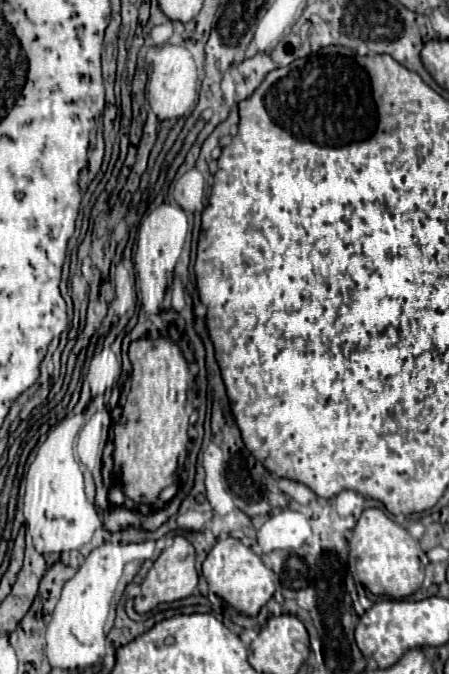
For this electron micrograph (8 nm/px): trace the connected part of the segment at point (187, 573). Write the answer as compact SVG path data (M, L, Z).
M176 536L174 544L168 546L158 560L154 562L154 566L150 568L148 576L142 582L142 596L134 598L134 610L144 614L148 610L152 610L154 606L162 604L162 602L174 602L174 600L182 600L186 596L190 596L194 592L194 588L198 586L198 572L194 568L194 546L184 538L184 536Z

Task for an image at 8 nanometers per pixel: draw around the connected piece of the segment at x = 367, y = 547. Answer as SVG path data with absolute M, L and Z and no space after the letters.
M366 508L352 530L349 544L348 569L354 580L376 596L406 598L414 594L424 580L424 570L418 558L420 544L380 508Z

